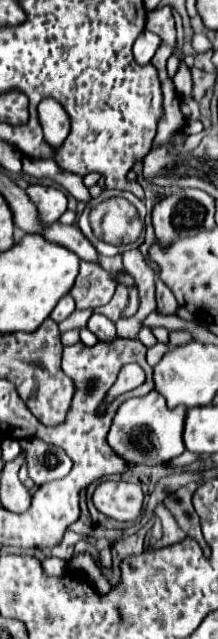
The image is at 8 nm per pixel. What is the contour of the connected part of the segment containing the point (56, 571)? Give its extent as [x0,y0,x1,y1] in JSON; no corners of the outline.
[42,558,68,578]

